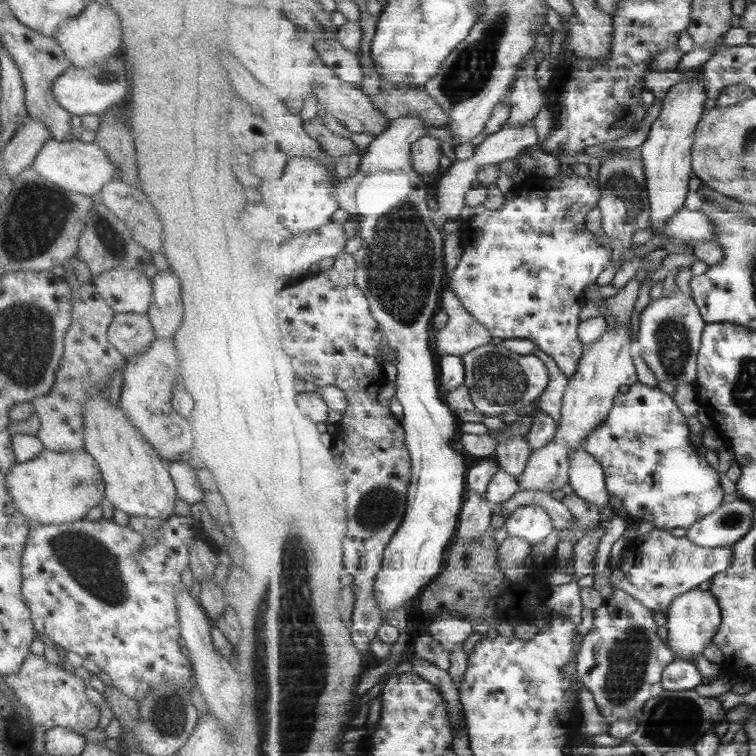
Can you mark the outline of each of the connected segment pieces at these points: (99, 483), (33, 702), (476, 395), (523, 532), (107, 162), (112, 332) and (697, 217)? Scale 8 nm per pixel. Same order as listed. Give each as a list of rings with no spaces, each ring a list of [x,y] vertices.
[[[44,449],[26,462],[17,462],[6,474],[6,487],[20,513],[33,524],[70,524],[84,519],[86,513],[105,498],[105,482],[91,454],[84,449],[53,451]]]
[[[28,653],[22,661],[18,672],[2,676],[3,680],[12,689],[12,696],[16,696],[16,702],[26,709],[29,726],[32,730],[36,726],[51,730],[60,726],[74,733],[84,735],[86,730],[98,726],[101,718],[100,708],[89,702],[86,695],[88,686],[82,678],[70,674],[67,666],[50,664],[44,655],[38,656]]]
[[[500,341],[482,346],[466,354],[463,358],[466,362],[467,372],[465,383],[468,385],[470,393],[472,393],[472,400],[476,403],[477,410],[480,410],[486,416],[500,417],[500,414],[506,414],[506,412],[512,412],[512,410],[521,411],[528,408],[528,406],[532,406],[546,392],[546,388],[550,386],[550,380],[552,380],[550,367],[540,356],[535,356],[534,354],[520,355],[511,352]]]
[[[534,503],[518,509],[507,519],[506,526],[510,529],[510,535],[526,539],[532,547],[542,544],[557,529],[546,507]]]
[[[80,138],[70,141],[46,140],[40,152],[34,156],[34,162],[30,164],[32,169],[40,173],[42,177],[64,190],[84,194],[84,196],[97,196],[101,188],[116,176],[116,165],[106,155],[104,149],[96,143],[86,143]]]
[[[115,313],[107,330],[108,341],[126,360],[148,350],[155,340],[154,327],[145,314]]]
[[[705,207],[699,211],[686,208],[679,212],[677,216],[671,219],[669,228],[660,234],[660,236],[663,235],[682,241],[687,245],[695,245],[702,240],[717,242],[715,240],[717,238],[715,223],[713,219],[710,219]]]

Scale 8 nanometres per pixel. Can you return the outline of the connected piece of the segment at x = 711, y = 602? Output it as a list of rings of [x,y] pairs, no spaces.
[[[694,589],[686,594],[678,596],[677,600],[670,607],[667,614],[667,626],[669,628],[669,644],[676,656],[692,661],[692,657],[698,653],[703,653],[710,644],[714,643],[714,638],[720,632],[724,617],[722,607],[714,591]]]

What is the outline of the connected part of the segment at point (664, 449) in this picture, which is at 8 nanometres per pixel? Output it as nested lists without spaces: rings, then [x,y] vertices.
[[[638,381],[627,392],[621,392],[610,417],[586,438],[583,449],[604,465],[609,492],[621,500],[628,516],[638,522],[651,522],[656,528],[669,531],[674,528],[690,529],[724,504],[727,491],[722,485],[720,470],[700,454],[692,442],[692,430],[688,426],[686,414],[674,400],[674,395],[660,386],[650,387]]]

